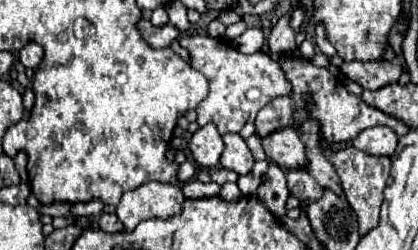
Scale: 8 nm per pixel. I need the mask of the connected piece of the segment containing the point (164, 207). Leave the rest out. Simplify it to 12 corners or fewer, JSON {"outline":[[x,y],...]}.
{"outline":[[150,181],[124,193],[116,215],[132,231],[142,219],[182,211],[180,185]]}

